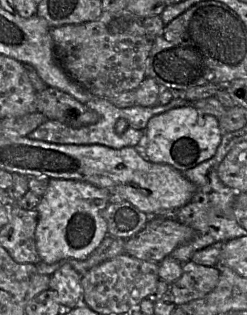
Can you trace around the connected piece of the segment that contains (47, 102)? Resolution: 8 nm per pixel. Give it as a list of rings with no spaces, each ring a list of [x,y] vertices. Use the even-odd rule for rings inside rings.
[[[45,84],[45,89],[36,93],[35,107],[47,119],[56,120],[73,128],[94,124],[96,112],[90,110],[69,94]]]

